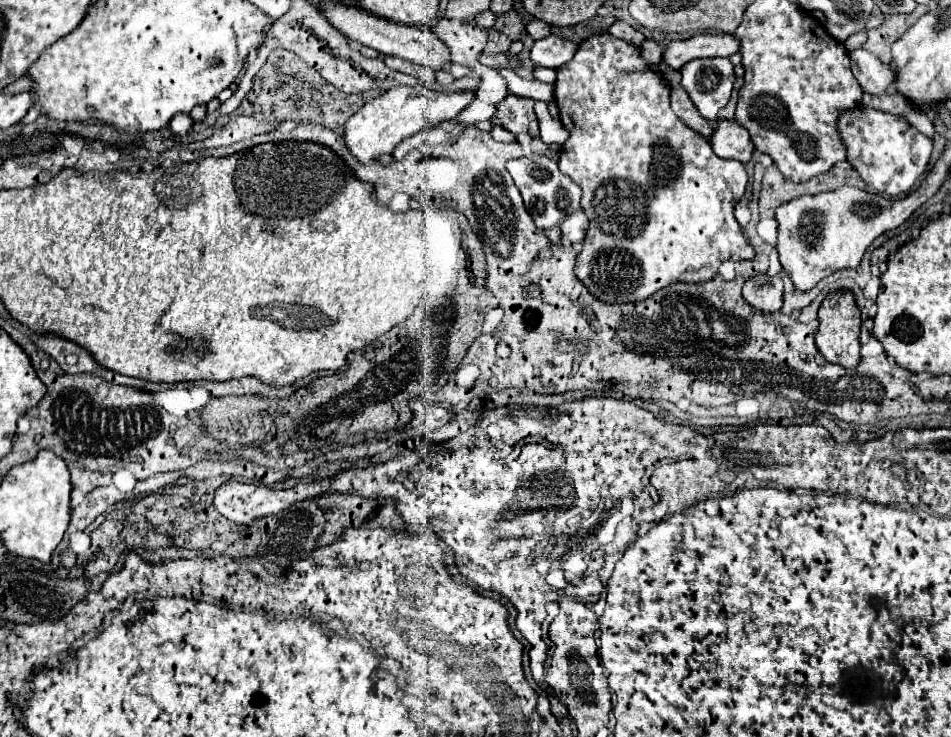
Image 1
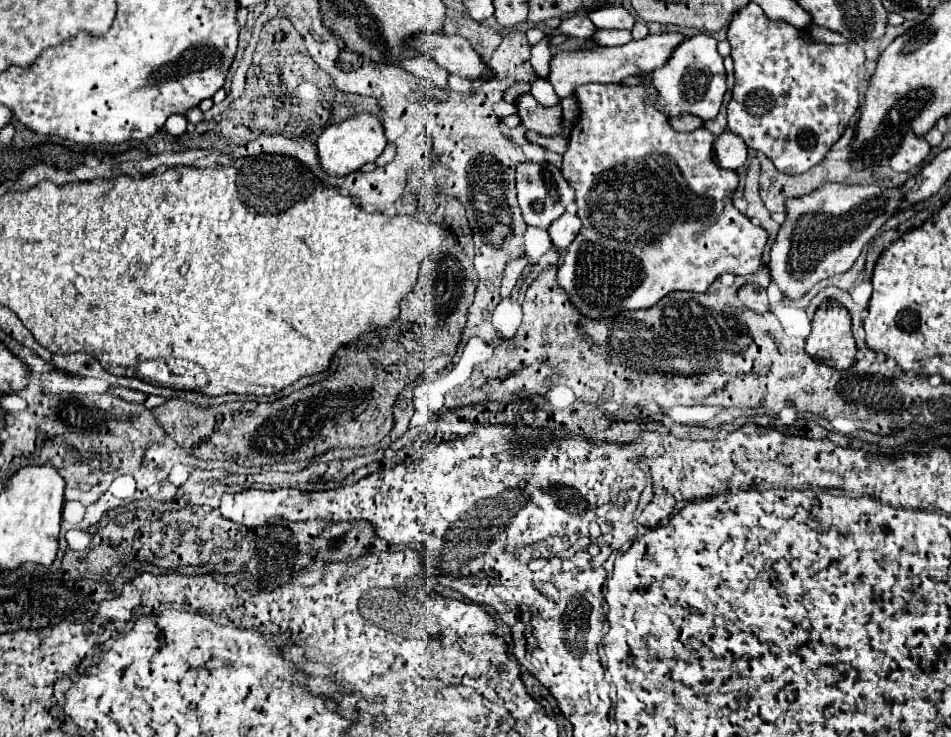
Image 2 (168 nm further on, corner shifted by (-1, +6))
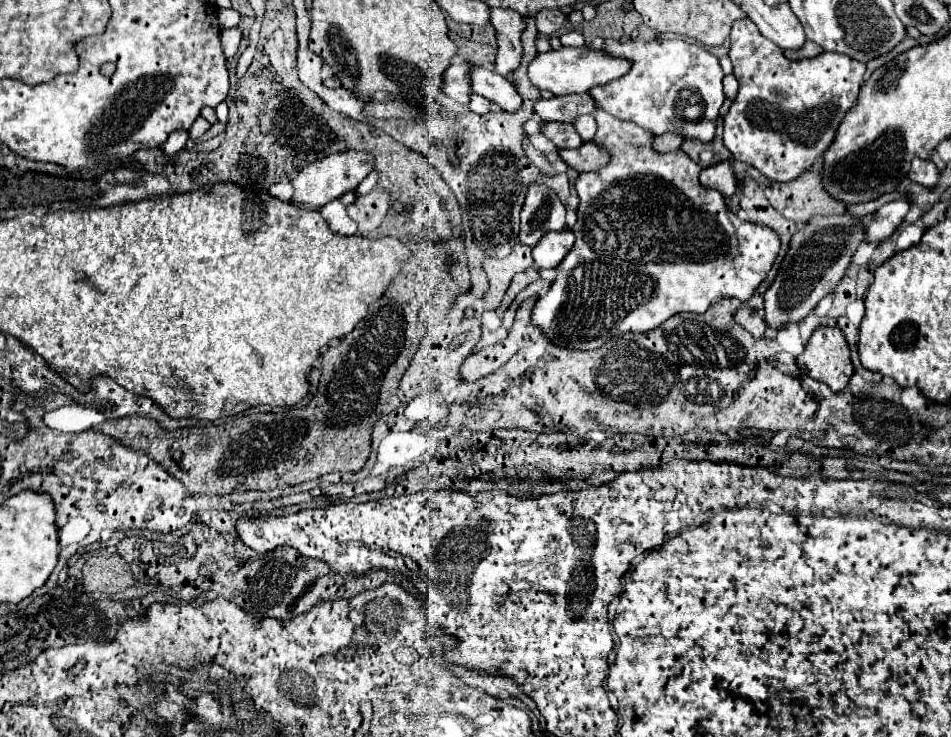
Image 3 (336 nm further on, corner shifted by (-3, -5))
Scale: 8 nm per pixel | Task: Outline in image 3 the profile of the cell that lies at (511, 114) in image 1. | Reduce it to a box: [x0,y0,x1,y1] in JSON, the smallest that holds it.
[542,121,582,149]

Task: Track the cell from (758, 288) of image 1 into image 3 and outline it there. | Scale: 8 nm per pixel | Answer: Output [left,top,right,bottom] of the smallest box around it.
[736,305,766,339]

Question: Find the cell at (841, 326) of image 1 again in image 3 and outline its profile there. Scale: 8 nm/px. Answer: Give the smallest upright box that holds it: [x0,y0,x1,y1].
[796,325,854,391]

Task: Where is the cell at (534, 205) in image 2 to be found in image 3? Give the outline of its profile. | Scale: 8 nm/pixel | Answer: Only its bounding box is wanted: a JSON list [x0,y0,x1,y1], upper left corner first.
[518,183,566,247]

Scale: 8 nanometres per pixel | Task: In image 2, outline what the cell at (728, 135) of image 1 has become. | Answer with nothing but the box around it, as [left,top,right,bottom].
[714,146,746,170]

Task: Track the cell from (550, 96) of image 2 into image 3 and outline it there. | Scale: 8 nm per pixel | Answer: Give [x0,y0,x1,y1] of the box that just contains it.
[534,93,596,121]

